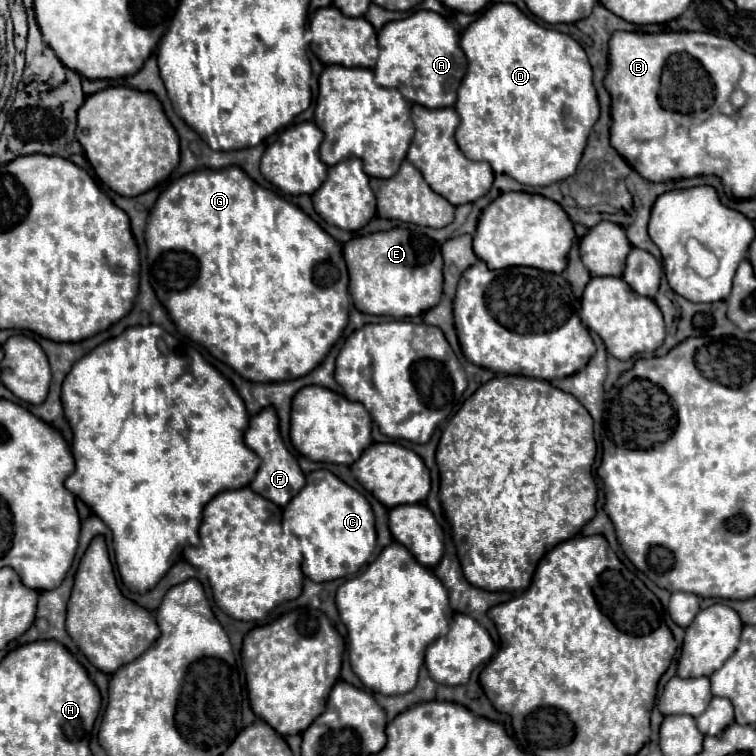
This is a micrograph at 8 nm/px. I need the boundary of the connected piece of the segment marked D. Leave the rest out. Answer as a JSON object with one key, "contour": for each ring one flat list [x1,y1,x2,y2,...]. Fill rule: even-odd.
{"contour":[[505,2,491,4,475,22,471,22,463,30,459,44,461,44,461,50,463,50,465,58,467,58,467,72,465,72,463,80,461,80,461,86,457,90,457,102,455,102,455,110,457,110,459,118,461,118,461,124,455,130,455,140,457,140,459,148,461,148,461,152,471,160,489,162,493,172,507,174,507,176,511,176,513,180,517,180,517,182,521,182,525,186,549,186,553,182,559,182,559,180,565,180,565,178,573,176,575,170,577,170,577,164,581,160,581,154,585,150,589,132,591,132,593,124,597,122,597,118,599,118,599,100,597,100,597,92,595,92,595,86,593,86,593,70,591,70,591,64,589,64,587,54,581,48,581,44,577,44,569,34,539,26,537,22,527,18,515,4,505,4]]}

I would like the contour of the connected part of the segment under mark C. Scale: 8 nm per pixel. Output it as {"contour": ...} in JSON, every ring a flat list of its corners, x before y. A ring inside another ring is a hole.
{"contour":[[329,470,309,472,305,480,307,484,301,492,281,508,281,534,275,538,281,544,281,552,299,552,301,572,313,582,357,574,369,562,377,544,371,504]]}

